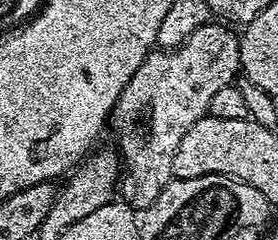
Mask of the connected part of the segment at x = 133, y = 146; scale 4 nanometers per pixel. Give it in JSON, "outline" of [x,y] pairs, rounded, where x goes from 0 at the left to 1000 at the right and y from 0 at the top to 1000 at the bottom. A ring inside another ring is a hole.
{"outline":[[[745,96],[633,204],[558,200],[518,246],[518,263],[504,263],[489,313],[460,329],[446,379],[432,379],[410,458],[392,479],[388,521],[399,542],[410,533],[410,571],[424,583],[417,621],[446,692],[435,708],[432,821],[471,871],[518,879],[554,842],[561,813],[590,796],[597,767],[626,738],[619,663],[633,663],[633,629],[662,563],[691,533],[691,513],[752,475],[766,404],[799,367],[845,350],[871,283],[856,192],[863,154],[824,117],[838,121],[813,96]]]}

